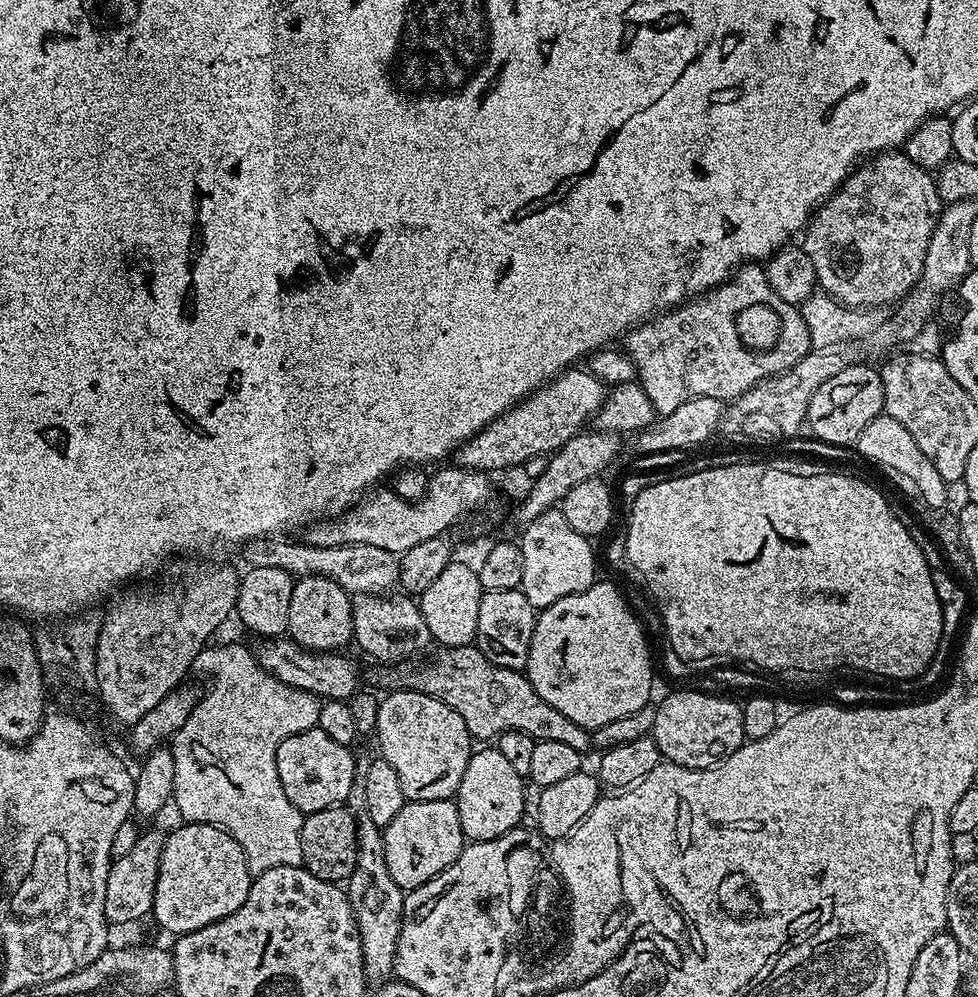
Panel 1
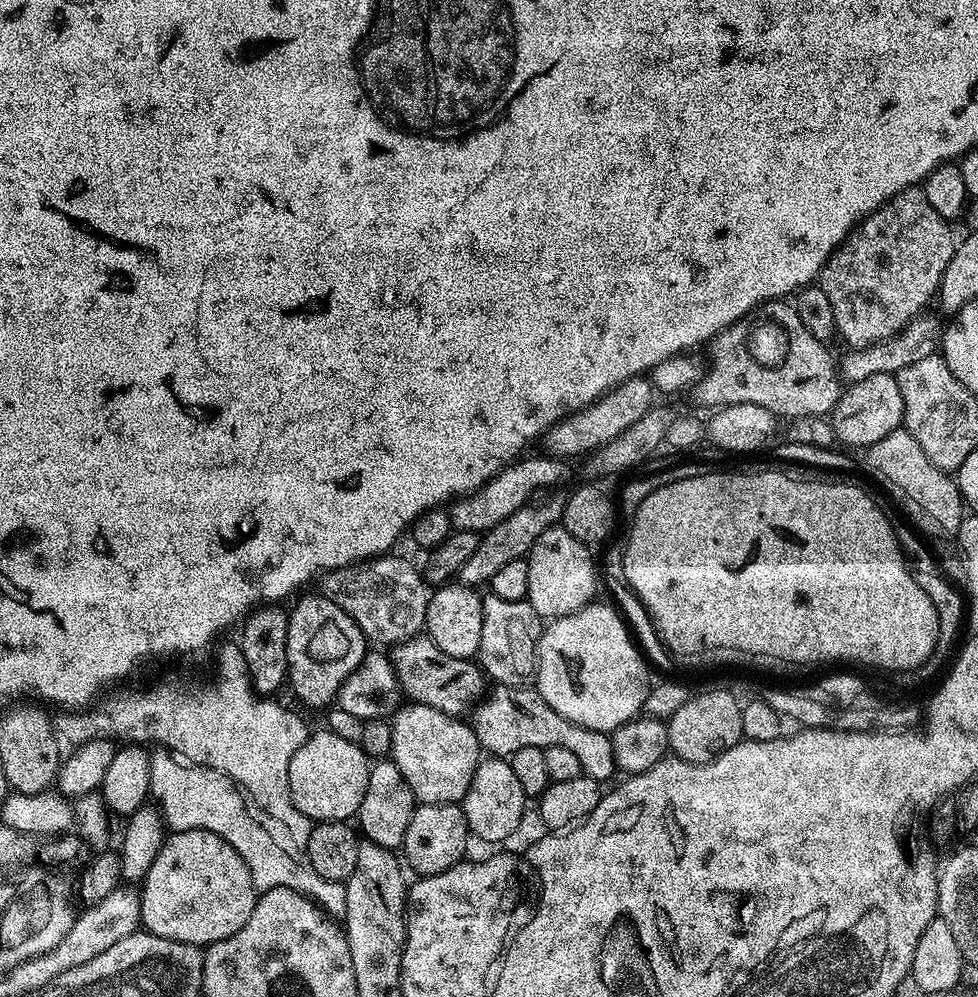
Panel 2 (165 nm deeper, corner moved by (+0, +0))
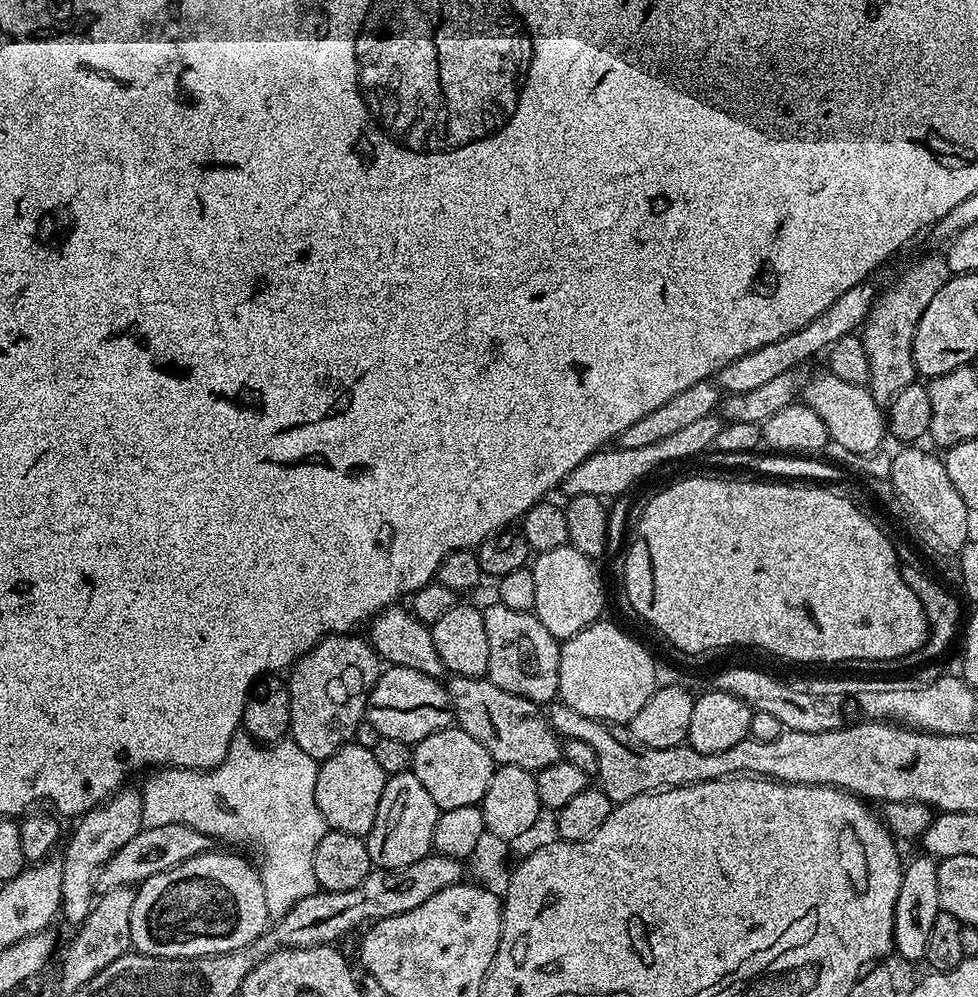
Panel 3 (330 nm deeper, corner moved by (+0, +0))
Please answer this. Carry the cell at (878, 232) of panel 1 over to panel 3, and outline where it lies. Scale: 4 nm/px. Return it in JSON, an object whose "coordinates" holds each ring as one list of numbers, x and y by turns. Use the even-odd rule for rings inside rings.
{"coordinates":[[943,255,924,256,917,264,912,264,892,285,888,293,873,300,868,315,862,325,862,341,866,362,870,362,867,389,881,406,891,405,896,395,917,379,918,373,912,347,914,330,918,330,918,318,922,318,926,306,934,299,934,294,942,290,950,273,948,261]]}

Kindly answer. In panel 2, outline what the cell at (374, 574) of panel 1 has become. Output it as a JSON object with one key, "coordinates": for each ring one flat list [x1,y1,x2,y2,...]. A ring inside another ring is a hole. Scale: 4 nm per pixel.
{"coordinates":[[396,554,375,557,351,568,336,569,327,573,323,580,323,595,350,615,369,643,376,642,375,645,388,648,412,640,425,629,430,586,421,569,419,572,410,561,398,558]]}

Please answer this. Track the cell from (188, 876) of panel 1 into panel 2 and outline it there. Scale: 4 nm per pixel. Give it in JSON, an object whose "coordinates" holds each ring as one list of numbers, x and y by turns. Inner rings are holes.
{"coordinates":[[201,828,172,832,165,839,154,864,142,881,139,893,140,922,147,931,162,938,201,946,230,938,230,934,242,930,242,926,246,926,246,918,254,914,258,899,250,870,246,862,242,862,238,850,234,850,234,846,230,846,230,842,226,842,218,834,210,834,210,830]]}

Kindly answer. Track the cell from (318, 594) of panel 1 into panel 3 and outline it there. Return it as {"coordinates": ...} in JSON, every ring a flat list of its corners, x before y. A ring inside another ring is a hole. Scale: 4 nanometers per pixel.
{"coordinates":[[337,634,318,641,292,665,286,676,290,694,290,739,317,762,333,756,355,737,358,722,365,719,368,711,368,695,381,671,382,660,363,635]]}

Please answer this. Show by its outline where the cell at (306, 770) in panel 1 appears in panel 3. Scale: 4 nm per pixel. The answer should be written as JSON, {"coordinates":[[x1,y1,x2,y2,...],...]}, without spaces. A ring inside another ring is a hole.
{"coordinates":[[354,742,341,746,330,758,326,758,320,764,318,778,314,786,314,798,318,802,318,810,322,810,322,818,329,829,346,834,354,834,361,838,367,837,368,832,374,826,374,814,378,814,378,802,382,798,382,790,386,774,382,766,374,758,371,748,363,748]]}

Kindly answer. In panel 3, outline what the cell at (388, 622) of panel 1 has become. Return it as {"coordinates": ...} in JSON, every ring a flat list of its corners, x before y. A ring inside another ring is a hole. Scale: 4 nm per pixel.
{"coordinates":[[452,676,447,681,448,697,452,700,454,720,459,728,466,730,470,738,478,738,482,746,492,755,497,765,509,764,518,766,530,773,537,773,540,769,557,764,562,758,562,740,556,735,549,717,542,713,541,705,530,702,518,694,510,694,498,686,494,686,491,680,479,676]]}

